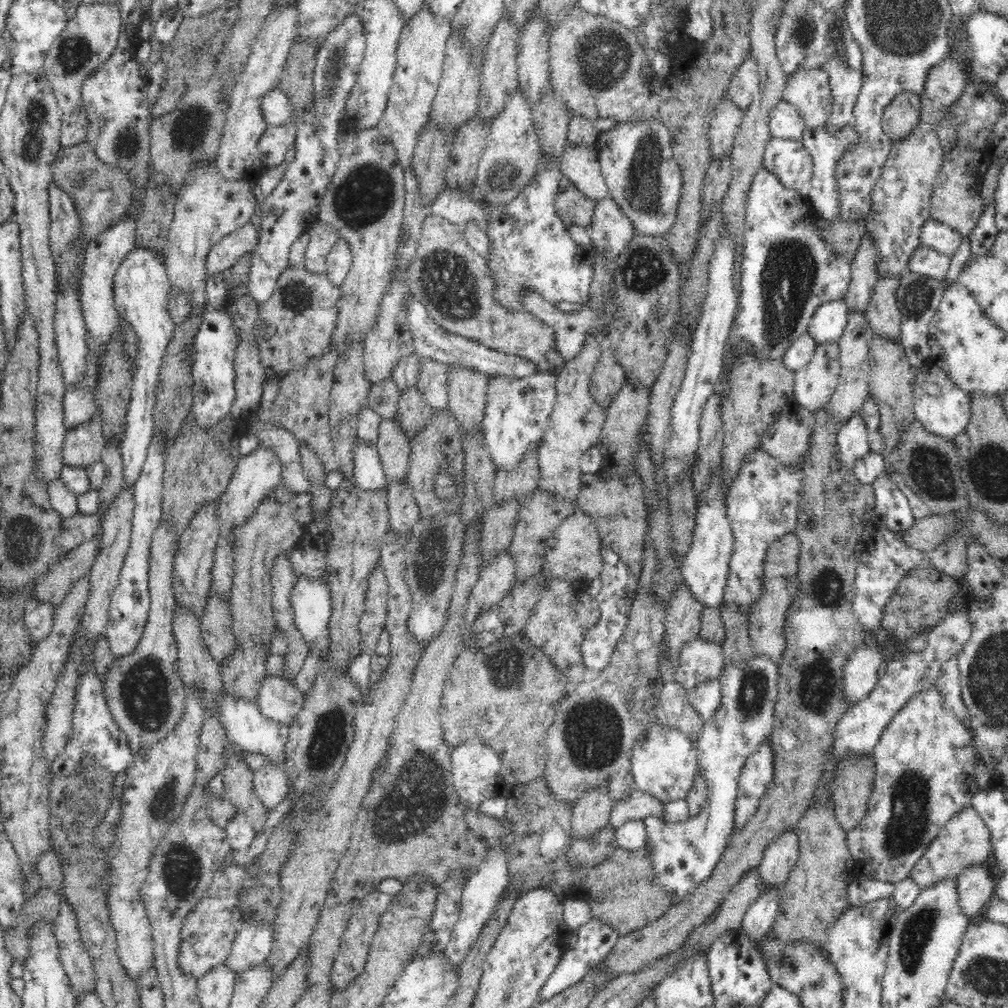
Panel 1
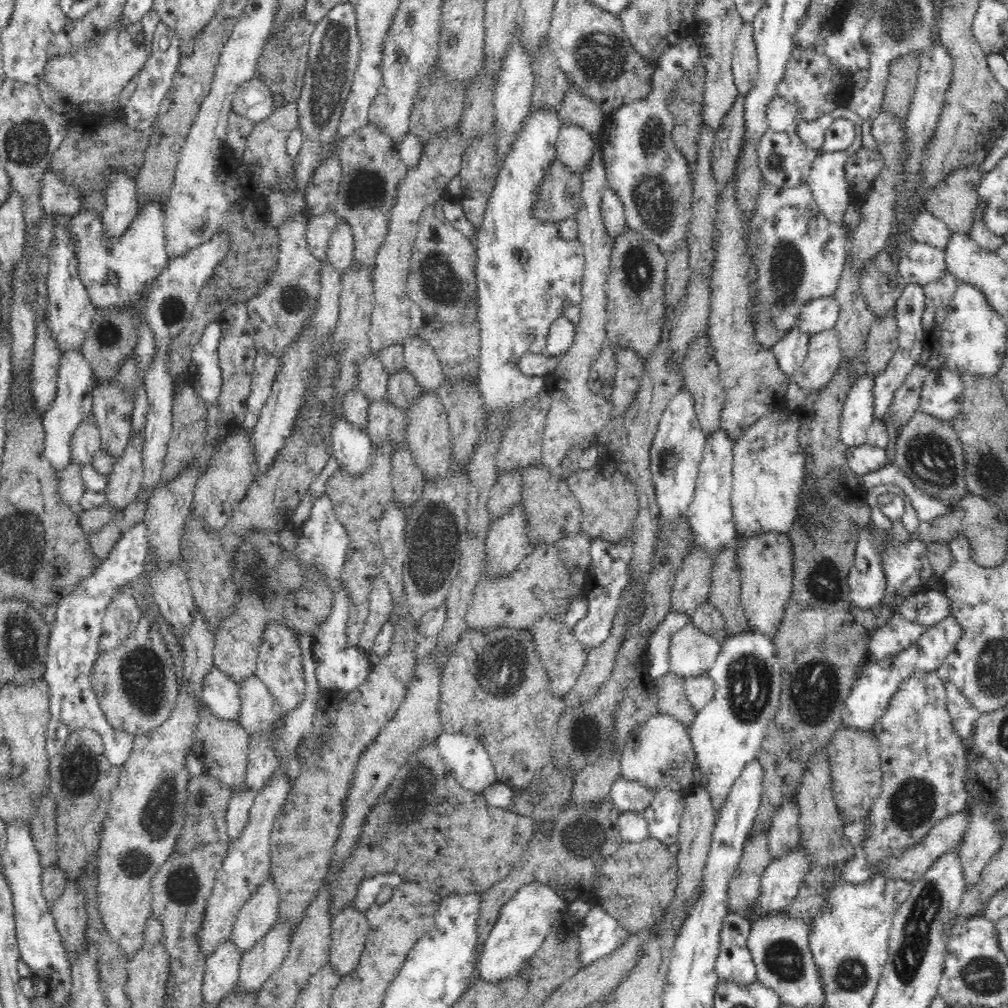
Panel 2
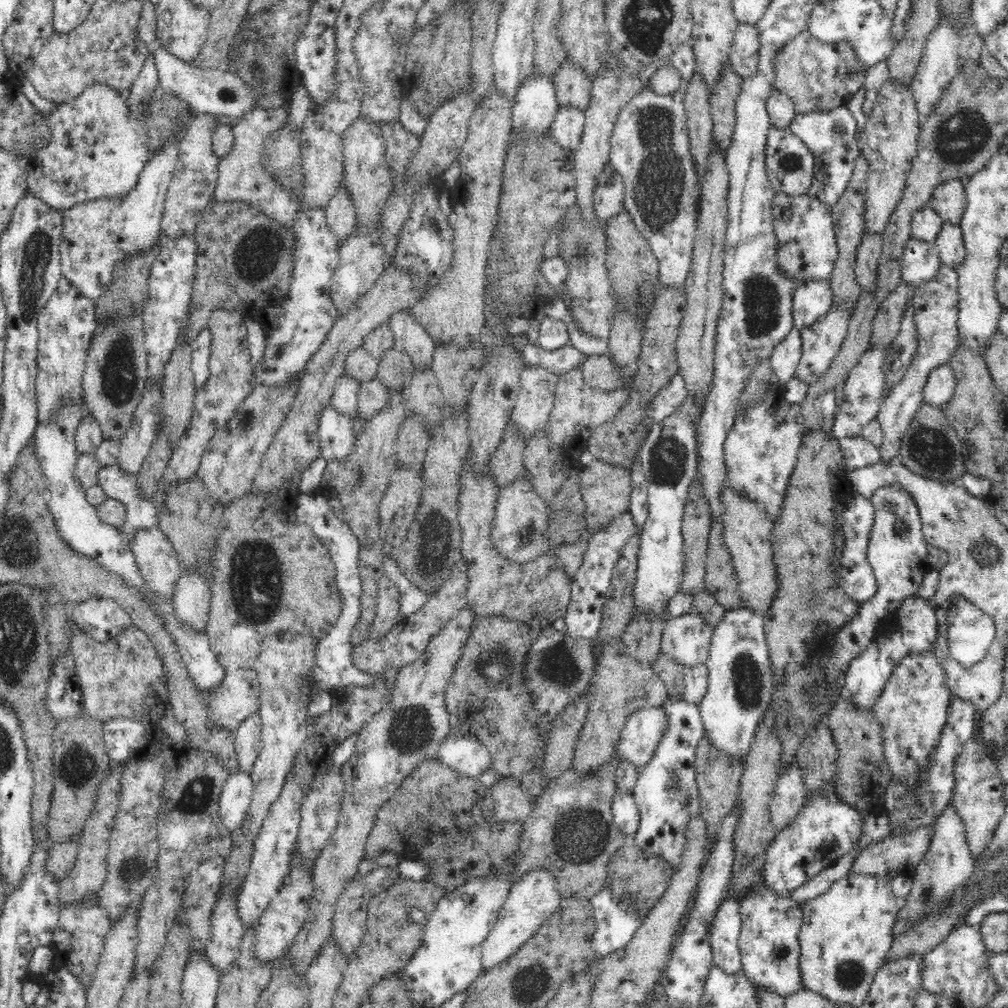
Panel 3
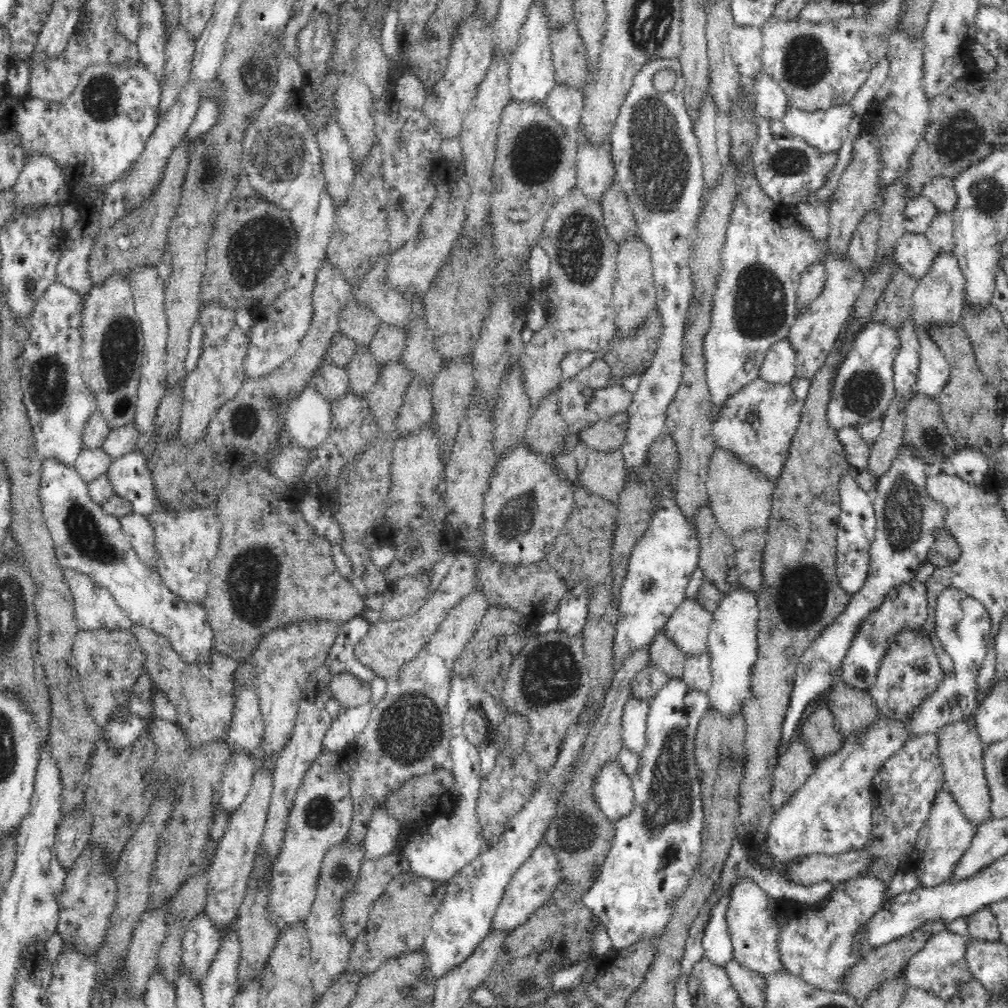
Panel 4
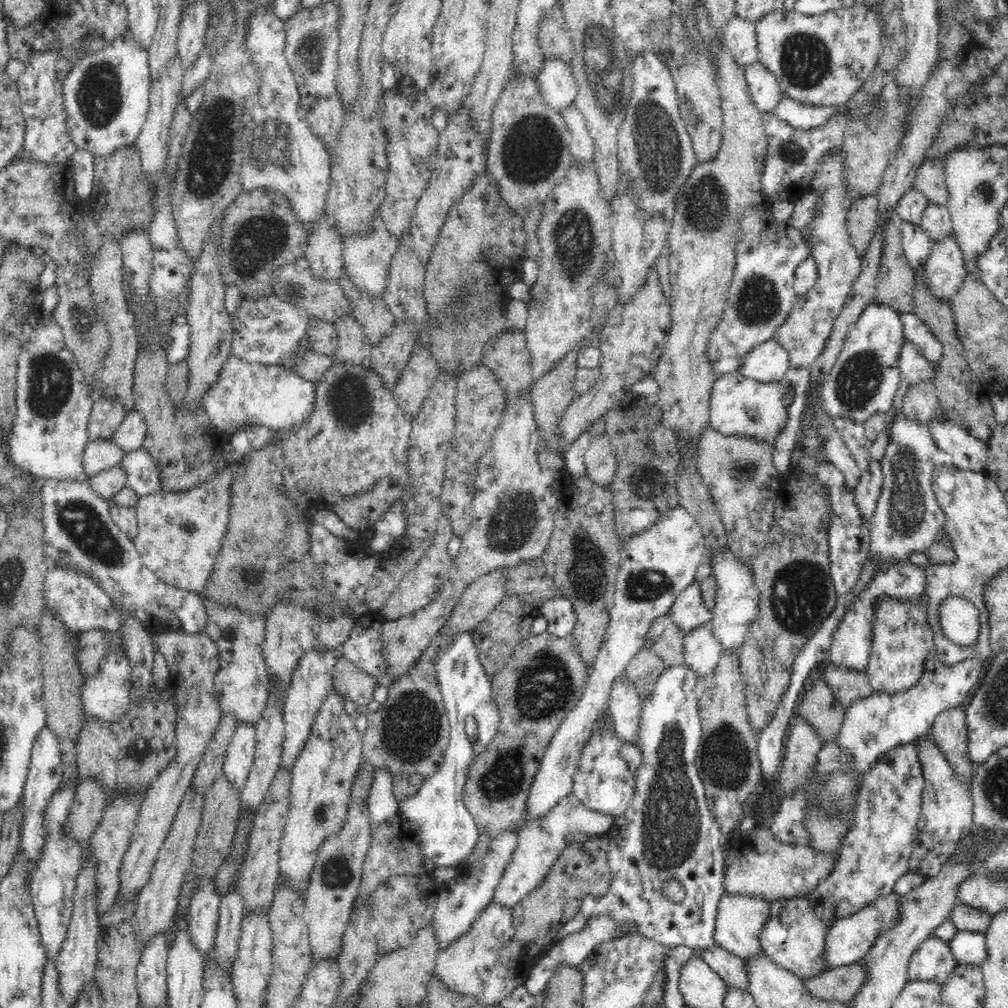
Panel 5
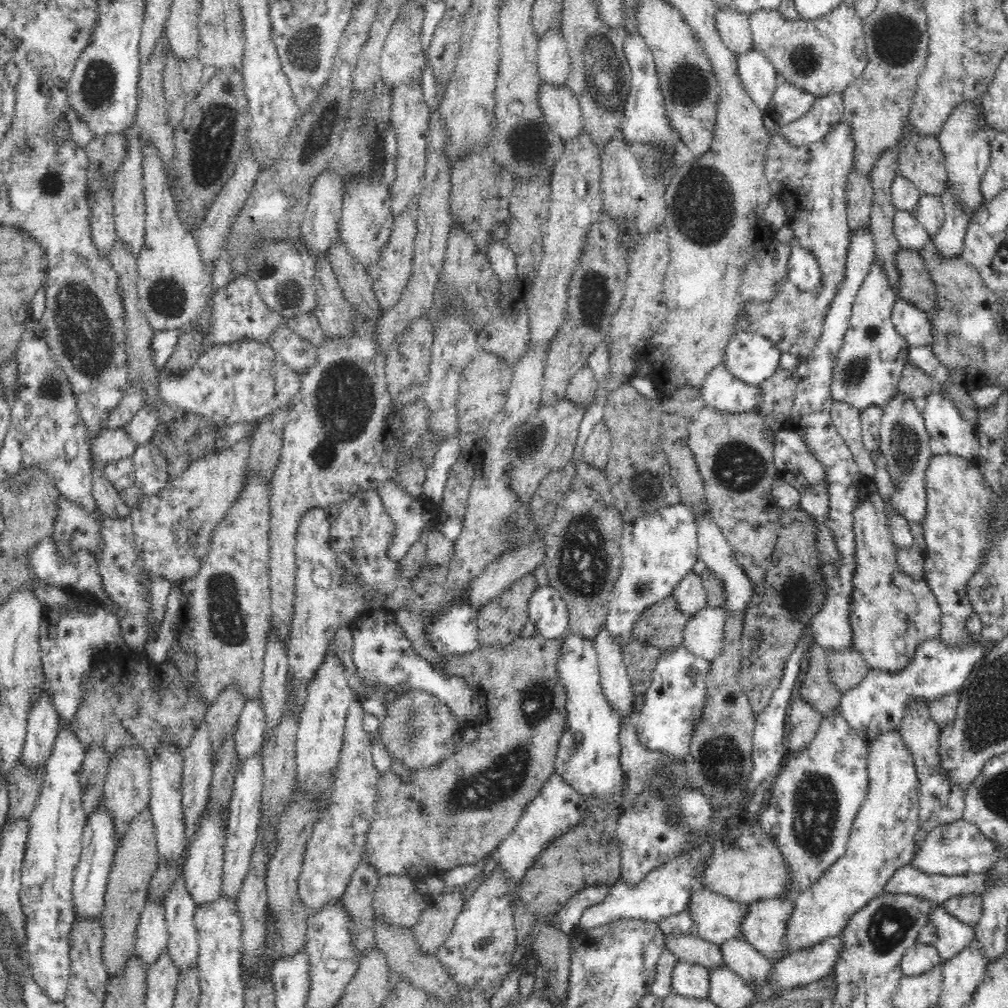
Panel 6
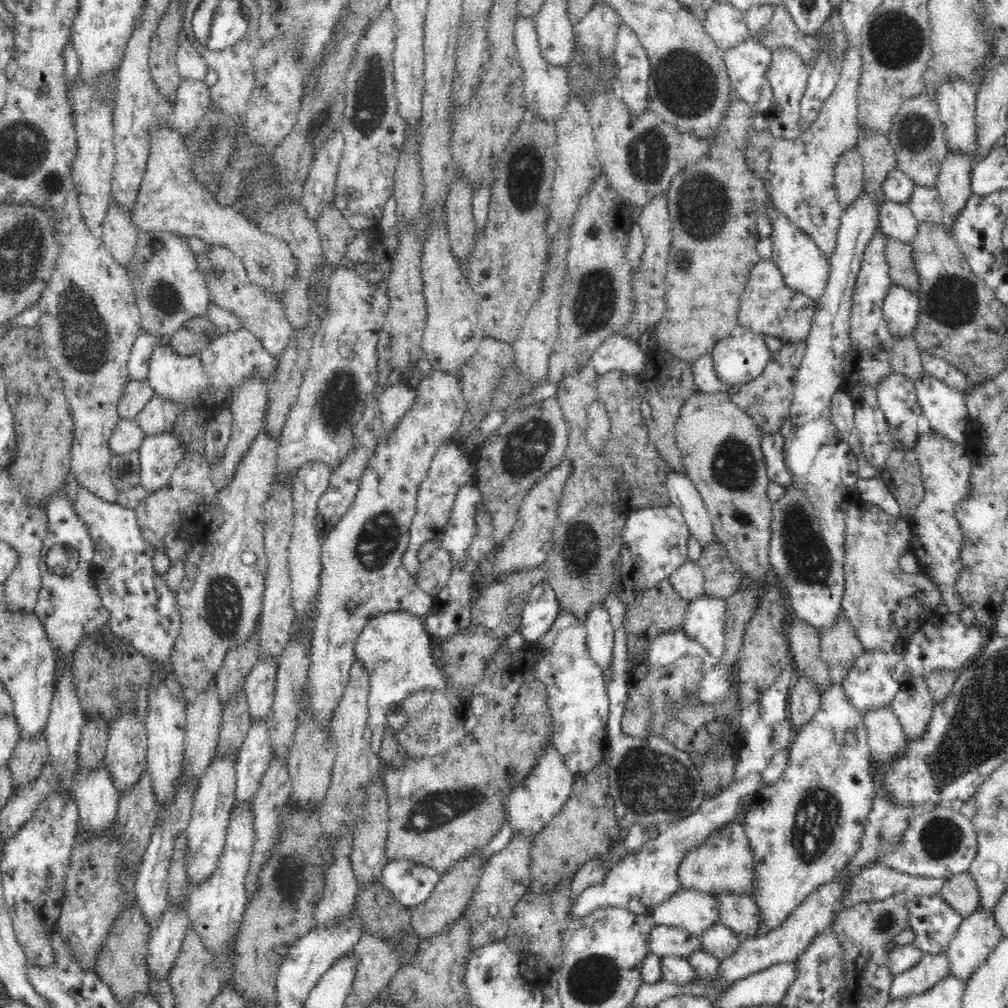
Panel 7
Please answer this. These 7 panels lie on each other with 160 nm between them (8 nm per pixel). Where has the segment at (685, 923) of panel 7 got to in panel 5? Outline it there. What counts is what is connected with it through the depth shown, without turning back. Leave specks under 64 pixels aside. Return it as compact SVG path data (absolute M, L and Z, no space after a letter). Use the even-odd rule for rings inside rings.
M724 893L721 896L717 917L715 920L715 941L718 946L728 952L742 957L744 960L764 953L761 950L760 936L766 921L770 916L769 902L762 898L750 896L732 895Z

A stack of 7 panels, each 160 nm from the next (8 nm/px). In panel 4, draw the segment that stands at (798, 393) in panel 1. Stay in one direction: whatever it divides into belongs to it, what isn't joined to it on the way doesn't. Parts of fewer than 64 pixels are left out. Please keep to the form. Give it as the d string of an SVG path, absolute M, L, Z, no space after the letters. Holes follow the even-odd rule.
M828 251L826 262L823 264L826 272L826 284L824 284L822 294L816 300L812 300L806 308L802 308L802 312L797 314L796 321L787 336L791 347L796 352L796 378L810 381L822 368L826 357L834 348L841 328L850 320L855 302L862 294L866 280L863 271L853 264L847 255L844 255L844 258L837 258L836 255Z

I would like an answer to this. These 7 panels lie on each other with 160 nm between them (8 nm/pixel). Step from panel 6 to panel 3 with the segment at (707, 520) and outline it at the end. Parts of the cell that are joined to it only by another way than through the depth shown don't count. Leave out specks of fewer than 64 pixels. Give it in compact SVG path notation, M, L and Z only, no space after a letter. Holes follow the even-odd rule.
M744 606L728 609L713 628L709 657L709 683L699 707L705 734L716 753L735 756L746 762L754 735L767 708L776 695L773 686L773 666L764 632L762 614Z

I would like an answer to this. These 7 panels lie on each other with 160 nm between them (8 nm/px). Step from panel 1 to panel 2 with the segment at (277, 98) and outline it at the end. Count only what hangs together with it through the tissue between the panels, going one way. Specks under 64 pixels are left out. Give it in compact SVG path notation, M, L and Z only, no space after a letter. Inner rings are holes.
M255 76L238 86L231 106L236 114L256 123L267 119L275 108L269 87Z

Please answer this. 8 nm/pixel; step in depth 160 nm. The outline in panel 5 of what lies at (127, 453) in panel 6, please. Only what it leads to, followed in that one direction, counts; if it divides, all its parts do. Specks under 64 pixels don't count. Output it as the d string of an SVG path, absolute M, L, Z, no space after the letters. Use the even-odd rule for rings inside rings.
M94 439L89 441L84 452L82 465L88 478L113 466L120 465L125 452L114 443L114 439Z

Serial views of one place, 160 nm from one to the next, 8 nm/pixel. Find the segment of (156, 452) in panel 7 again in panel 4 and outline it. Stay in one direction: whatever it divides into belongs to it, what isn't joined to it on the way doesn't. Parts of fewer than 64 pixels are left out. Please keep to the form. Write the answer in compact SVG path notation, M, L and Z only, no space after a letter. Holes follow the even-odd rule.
M140 451L129 452L113 459L107 472L114 494L132 503L132 511L148 518L158 503L151 470L146 455Z

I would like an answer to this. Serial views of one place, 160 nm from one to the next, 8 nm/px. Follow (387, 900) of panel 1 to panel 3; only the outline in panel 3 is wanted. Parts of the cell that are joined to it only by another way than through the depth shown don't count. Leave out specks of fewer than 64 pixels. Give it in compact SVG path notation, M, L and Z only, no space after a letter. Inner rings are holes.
M380 868L378 871L370 871L366 874L356 873L353 879L343 888L342 894L335 904L335 911L331 921L333 926L332 937L336 945L340 947L340 951L344 952L346 962L350 960L356 949L361 945L366 930L370 901L379 892L390 888L398 878L400 878L399 870L392 871Z

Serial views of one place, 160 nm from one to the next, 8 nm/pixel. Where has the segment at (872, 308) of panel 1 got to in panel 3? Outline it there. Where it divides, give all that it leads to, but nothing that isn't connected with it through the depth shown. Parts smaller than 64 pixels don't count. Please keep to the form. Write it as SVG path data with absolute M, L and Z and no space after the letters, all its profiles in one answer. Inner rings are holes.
M865 232L858 246L855 274L858 285L864 291L875 291L878 280L878 264L882 256L883 243L880 234Z

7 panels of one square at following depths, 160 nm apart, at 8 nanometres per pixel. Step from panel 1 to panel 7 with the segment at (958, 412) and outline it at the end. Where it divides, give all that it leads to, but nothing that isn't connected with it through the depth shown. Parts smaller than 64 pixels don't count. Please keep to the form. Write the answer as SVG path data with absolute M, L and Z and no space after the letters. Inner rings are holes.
M892 284L884 298L883 312L892 336L912 337L920 314L918 296L910 289Z

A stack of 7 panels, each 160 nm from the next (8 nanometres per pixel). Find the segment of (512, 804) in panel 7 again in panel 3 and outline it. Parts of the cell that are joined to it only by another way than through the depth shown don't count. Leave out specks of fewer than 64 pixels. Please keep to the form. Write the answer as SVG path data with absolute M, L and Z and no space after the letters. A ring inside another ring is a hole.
M534 869L521 876L510 887L494 928L482 942L484 970L497 967L497 964L512 956L541 927L541 924L550 918L555 910L558 910L560 903L561 894L556 888L556 881L550 875L550 871Z

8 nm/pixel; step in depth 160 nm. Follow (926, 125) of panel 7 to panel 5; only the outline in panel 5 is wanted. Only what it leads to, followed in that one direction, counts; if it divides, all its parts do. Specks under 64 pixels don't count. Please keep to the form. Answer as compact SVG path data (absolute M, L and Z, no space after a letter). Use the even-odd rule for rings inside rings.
M924 159L914 177L913 188L926 195L930 203L946 205L949 192L945 181L945 162L942 159Z

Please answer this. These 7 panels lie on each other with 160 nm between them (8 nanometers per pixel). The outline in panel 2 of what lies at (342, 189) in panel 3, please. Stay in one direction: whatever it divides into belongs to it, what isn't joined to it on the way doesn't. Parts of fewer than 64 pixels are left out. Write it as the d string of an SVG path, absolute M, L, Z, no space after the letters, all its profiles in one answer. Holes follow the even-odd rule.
M339 218L328 246L327 258L338 271L343 273L354 264L355 241L350 225Z

